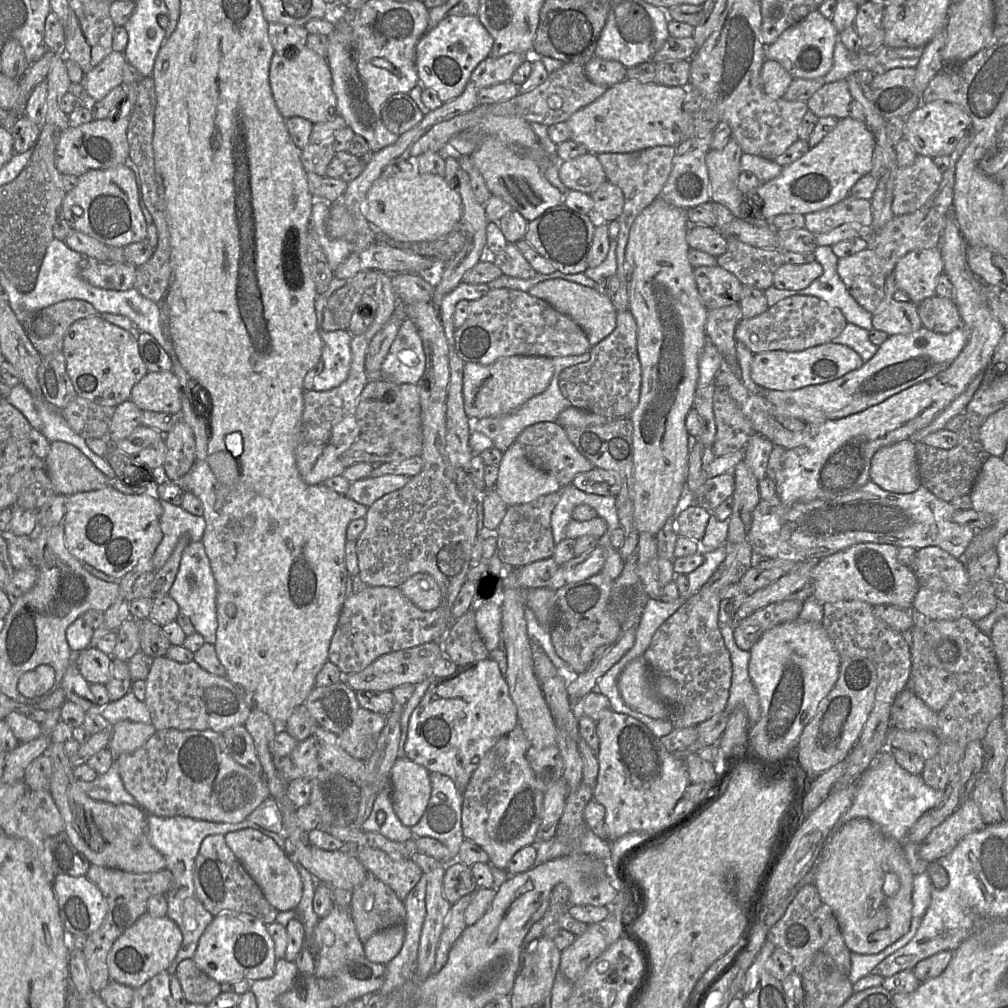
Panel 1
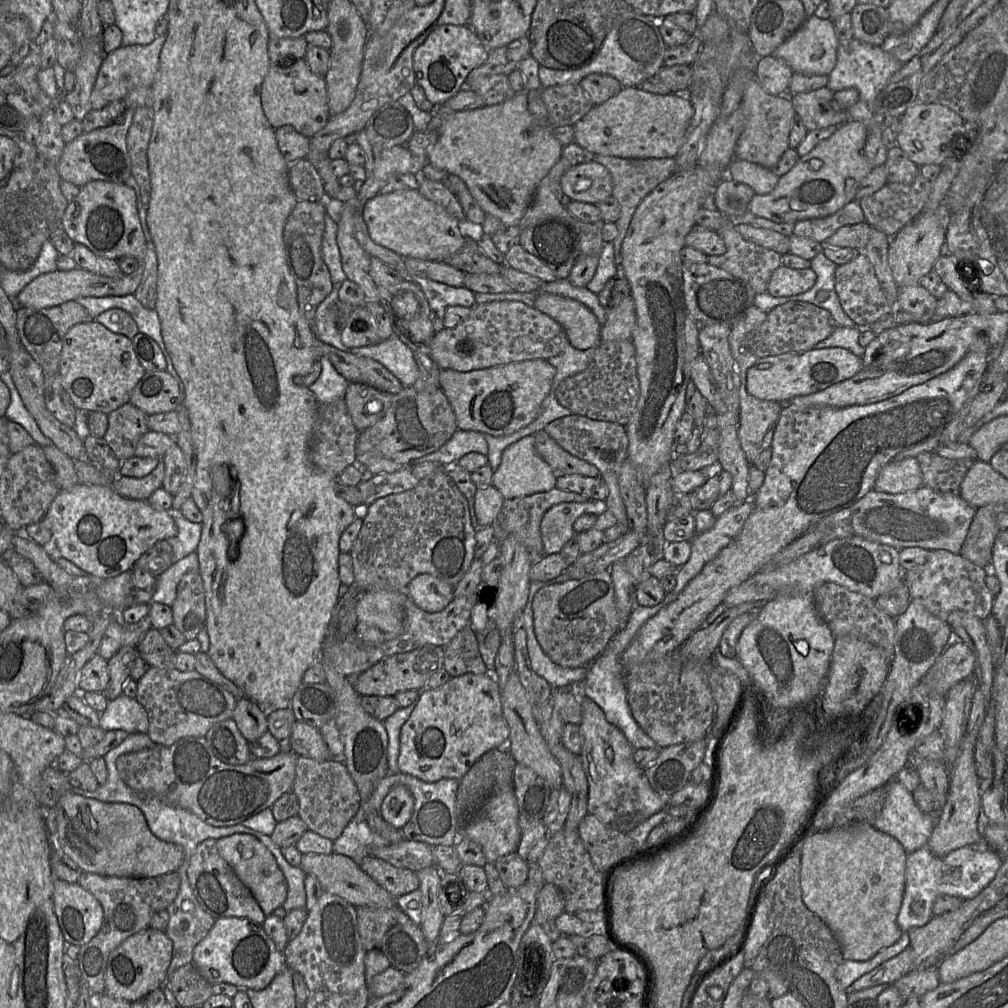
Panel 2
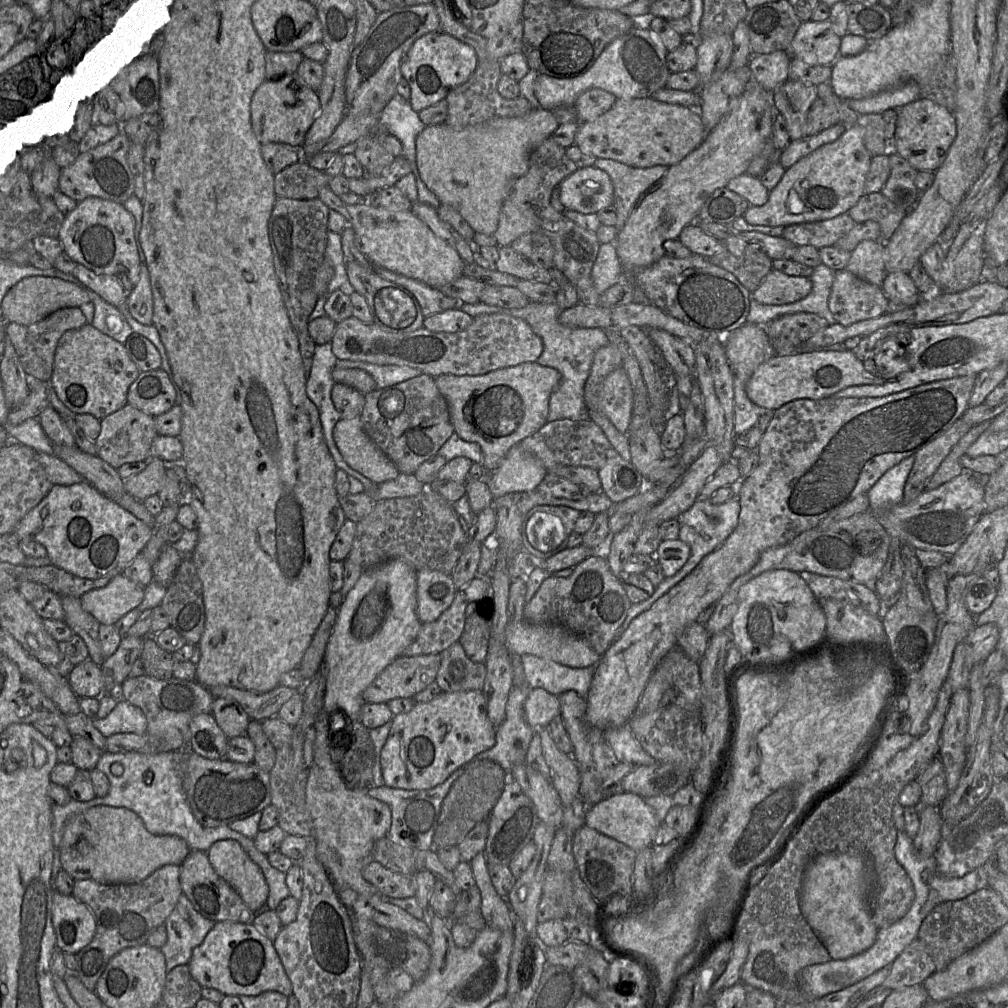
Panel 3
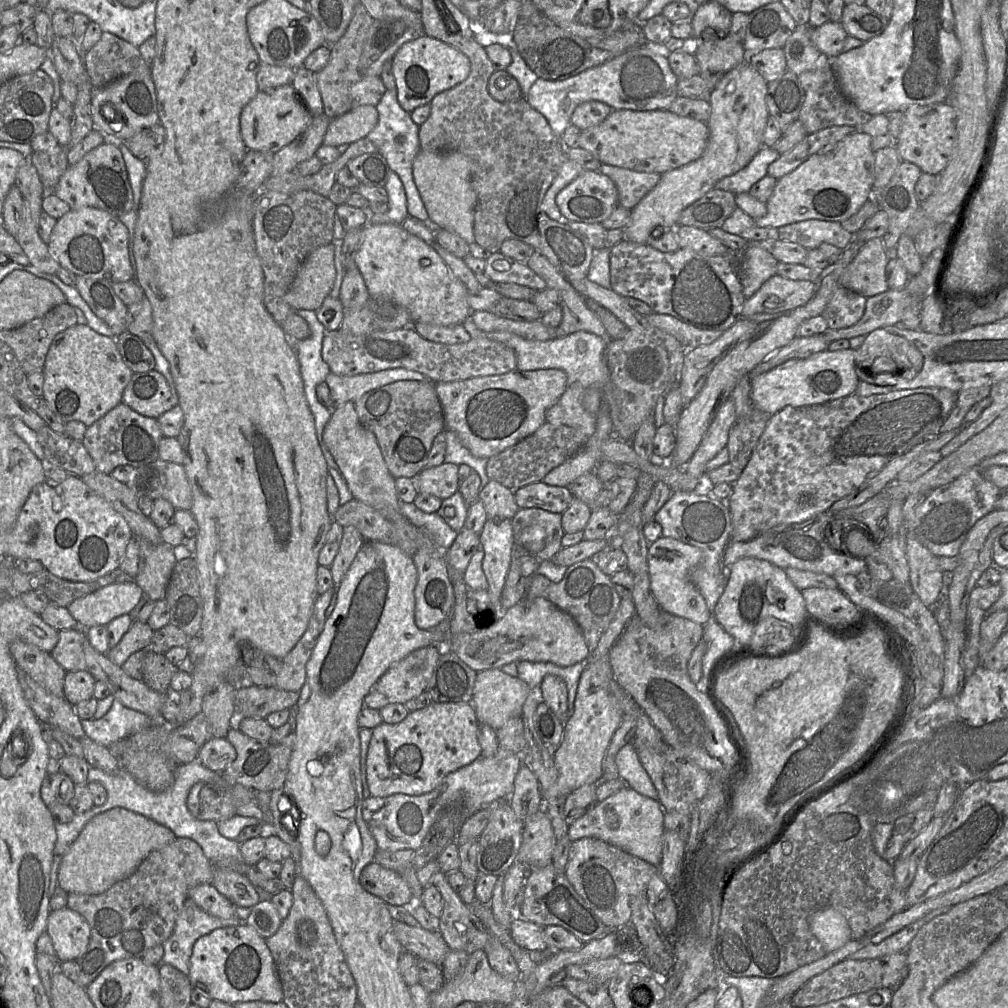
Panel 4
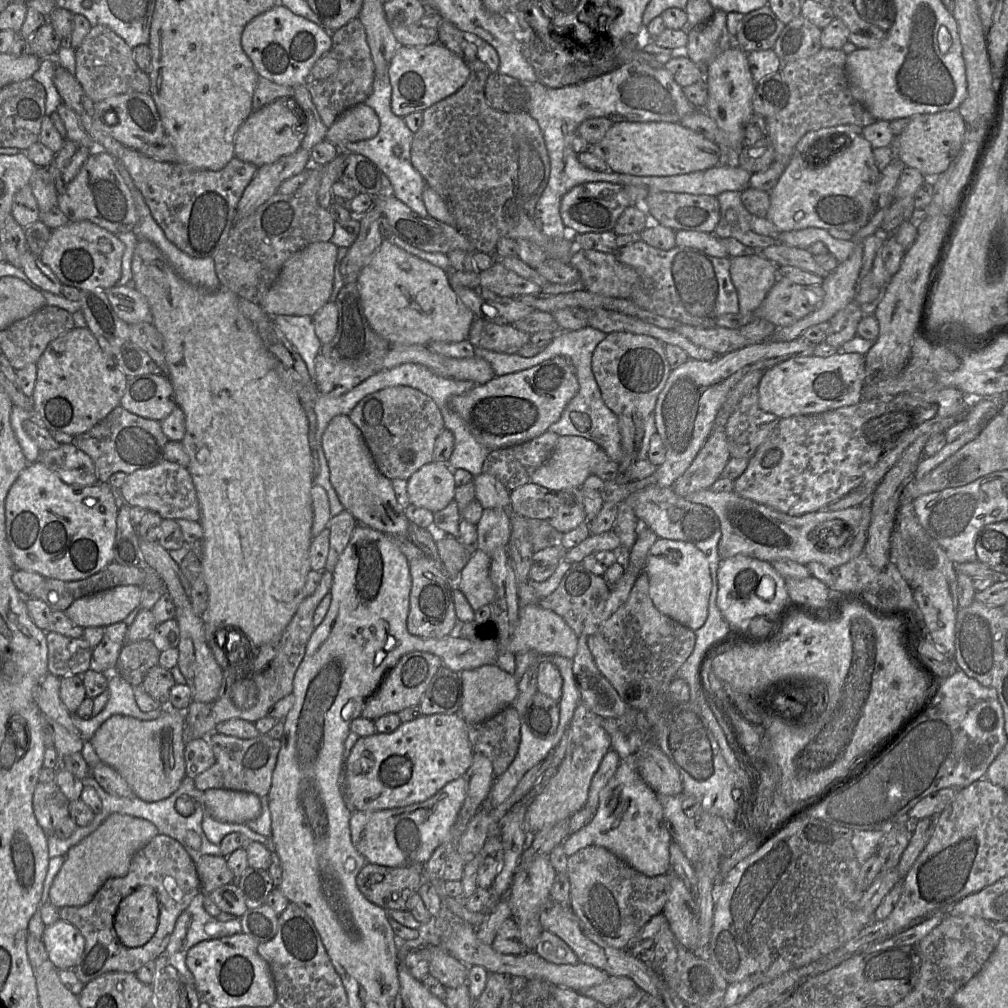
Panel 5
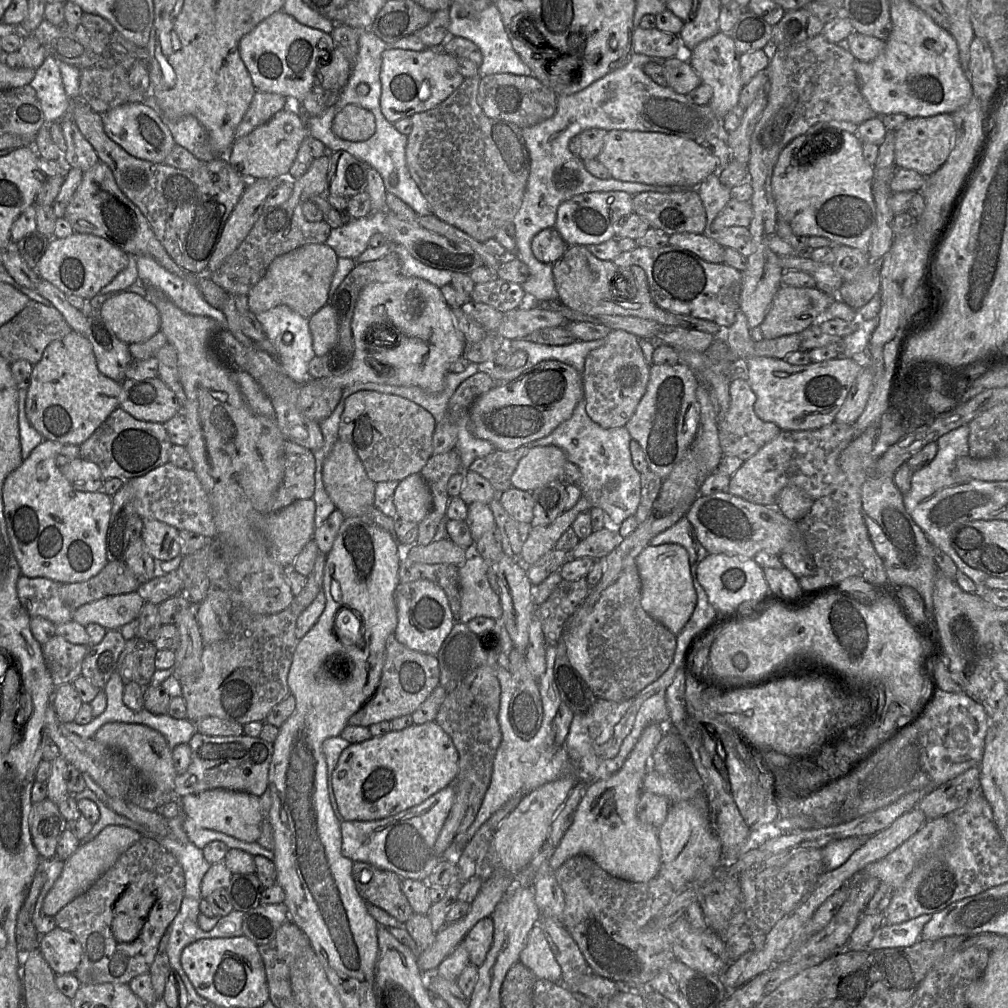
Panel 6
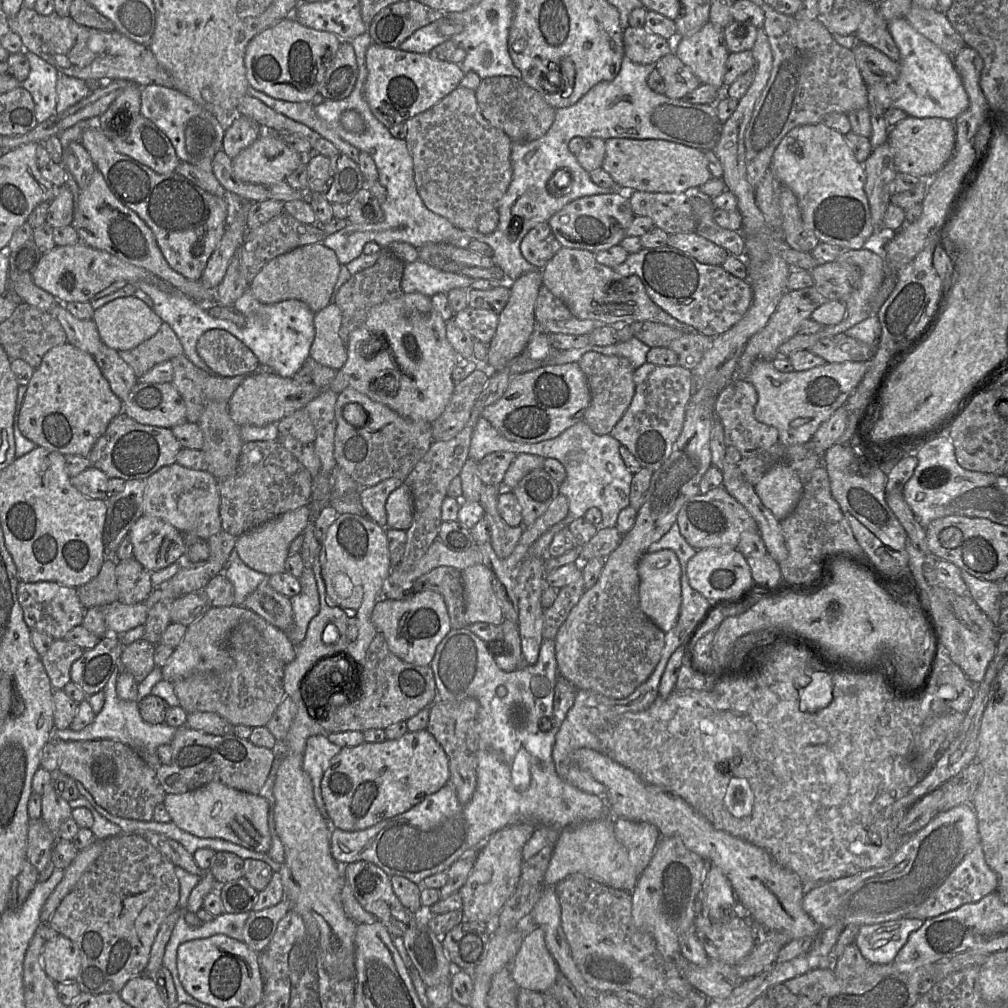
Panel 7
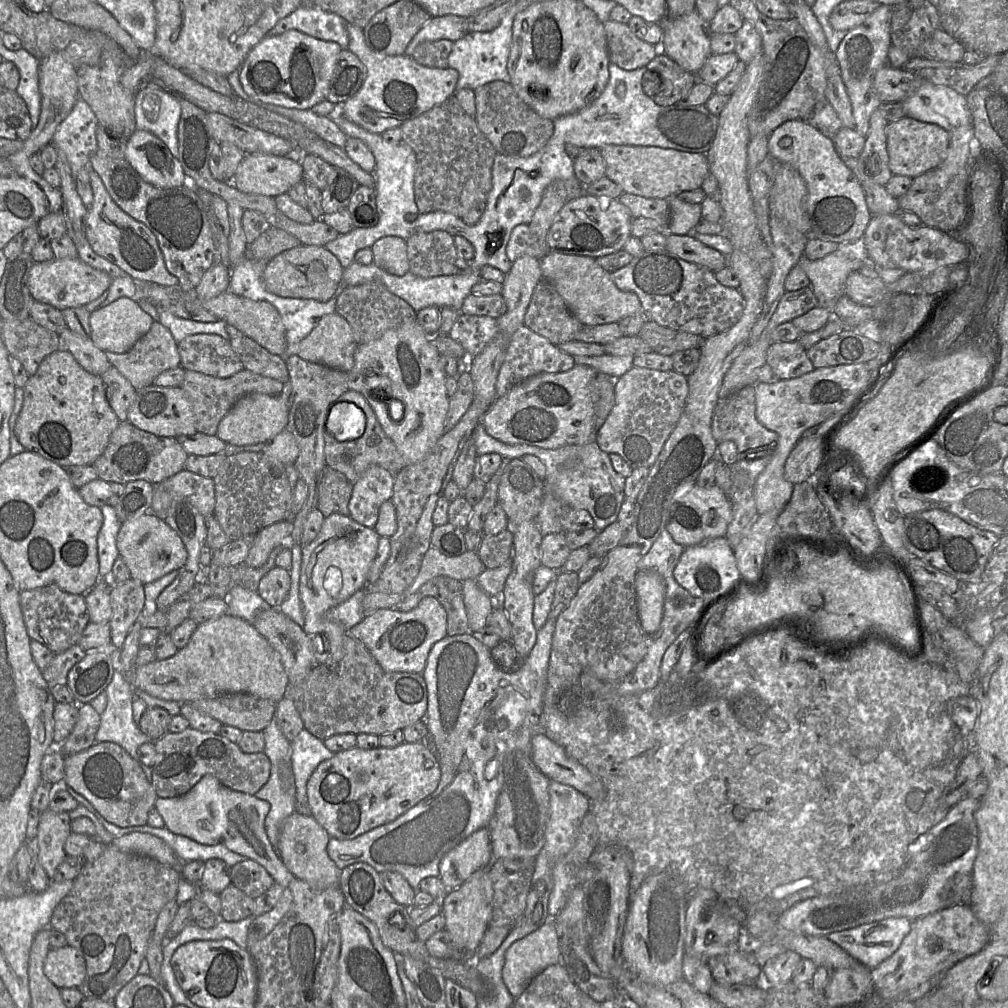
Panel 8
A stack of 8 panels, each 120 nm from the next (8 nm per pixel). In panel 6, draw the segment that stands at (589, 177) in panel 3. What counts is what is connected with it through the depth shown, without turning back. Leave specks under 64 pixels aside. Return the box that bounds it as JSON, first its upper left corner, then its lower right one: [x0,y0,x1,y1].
[554,191,633,246]

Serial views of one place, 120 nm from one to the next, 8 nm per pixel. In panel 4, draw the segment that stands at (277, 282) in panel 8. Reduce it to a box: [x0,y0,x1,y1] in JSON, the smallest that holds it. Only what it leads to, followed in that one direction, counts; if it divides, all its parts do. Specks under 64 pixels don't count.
[285,243,336,311]

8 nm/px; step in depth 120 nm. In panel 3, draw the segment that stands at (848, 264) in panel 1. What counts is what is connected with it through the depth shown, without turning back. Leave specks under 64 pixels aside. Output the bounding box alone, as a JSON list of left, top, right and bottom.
[828,269,888,325]

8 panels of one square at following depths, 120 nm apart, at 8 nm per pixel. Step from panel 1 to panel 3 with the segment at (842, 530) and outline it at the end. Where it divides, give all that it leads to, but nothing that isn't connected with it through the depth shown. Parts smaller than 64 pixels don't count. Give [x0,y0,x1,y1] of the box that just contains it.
[875,469,985,556]

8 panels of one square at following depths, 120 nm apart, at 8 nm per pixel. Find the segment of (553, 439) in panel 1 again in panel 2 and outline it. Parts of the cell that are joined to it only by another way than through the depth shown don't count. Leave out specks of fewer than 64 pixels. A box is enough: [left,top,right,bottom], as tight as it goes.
[534,430,600,478]

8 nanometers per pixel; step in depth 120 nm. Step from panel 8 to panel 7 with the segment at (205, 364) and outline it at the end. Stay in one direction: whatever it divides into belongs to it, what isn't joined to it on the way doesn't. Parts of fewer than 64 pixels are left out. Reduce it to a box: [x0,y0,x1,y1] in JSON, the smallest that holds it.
[196,329,260,375]

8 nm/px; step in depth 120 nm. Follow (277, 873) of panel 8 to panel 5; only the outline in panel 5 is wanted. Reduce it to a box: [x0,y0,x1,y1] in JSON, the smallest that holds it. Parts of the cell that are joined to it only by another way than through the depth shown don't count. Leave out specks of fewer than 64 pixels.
[203,789,261,824]

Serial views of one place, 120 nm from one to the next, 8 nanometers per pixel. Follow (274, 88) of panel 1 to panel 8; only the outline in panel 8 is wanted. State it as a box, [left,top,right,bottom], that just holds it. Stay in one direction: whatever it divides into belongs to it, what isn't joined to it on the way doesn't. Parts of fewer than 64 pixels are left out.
[231,153,302,198]

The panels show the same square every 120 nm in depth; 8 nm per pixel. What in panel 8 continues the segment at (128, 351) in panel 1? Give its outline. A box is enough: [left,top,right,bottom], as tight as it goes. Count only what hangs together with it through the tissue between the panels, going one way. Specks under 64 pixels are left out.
[15,347,119,468]

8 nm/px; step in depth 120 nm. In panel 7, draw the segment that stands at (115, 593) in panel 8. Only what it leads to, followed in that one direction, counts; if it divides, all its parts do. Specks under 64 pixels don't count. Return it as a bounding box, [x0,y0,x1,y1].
[115,557,153,604]

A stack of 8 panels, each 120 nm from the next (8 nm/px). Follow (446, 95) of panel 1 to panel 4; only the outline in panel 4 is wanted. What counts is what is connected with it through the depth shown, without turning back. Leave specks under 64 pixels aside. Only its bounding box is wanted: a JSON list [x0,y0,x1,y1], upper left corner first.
[392,35,470,113]

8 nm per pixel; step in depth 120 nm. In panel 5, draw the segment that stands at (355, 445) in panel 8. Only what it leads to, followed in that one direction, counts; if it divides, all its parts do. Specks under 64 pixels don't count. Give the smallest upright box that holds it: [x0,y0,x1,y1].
[348,386,445,480]

